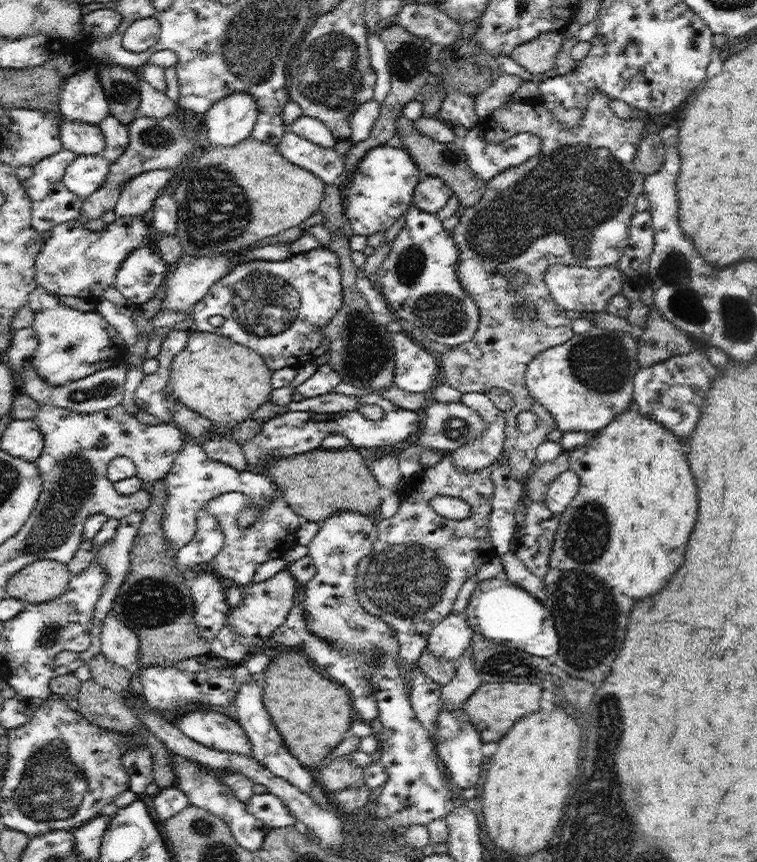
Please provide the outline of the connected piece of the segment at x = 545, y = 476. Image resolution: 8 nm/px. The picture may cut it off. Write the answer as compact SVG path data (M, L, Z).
M564 451L556 460L537 464L524 482L526 500L530 502L543 502L546 498L548 487L556 477L568 470L569 453Z

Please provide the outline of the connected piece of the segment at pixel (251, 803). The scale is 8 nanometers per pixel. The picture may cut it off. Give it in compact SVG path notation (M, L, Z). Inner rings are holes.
M253 794L247 801L247 811L258 820L267 824L270 829L298 825L291 812L275 794Z

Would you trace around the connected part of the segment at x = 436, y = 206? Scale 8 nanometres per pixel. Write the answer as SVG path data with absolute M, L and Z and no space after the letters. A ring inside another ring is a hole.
M426 174L413 194L413 203L424 212L437 214L453 195L452 189L437 176Z

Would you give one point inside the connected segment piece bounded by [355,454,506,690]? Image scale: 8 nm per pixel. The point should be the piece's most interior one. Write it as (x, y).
(410, 579)

